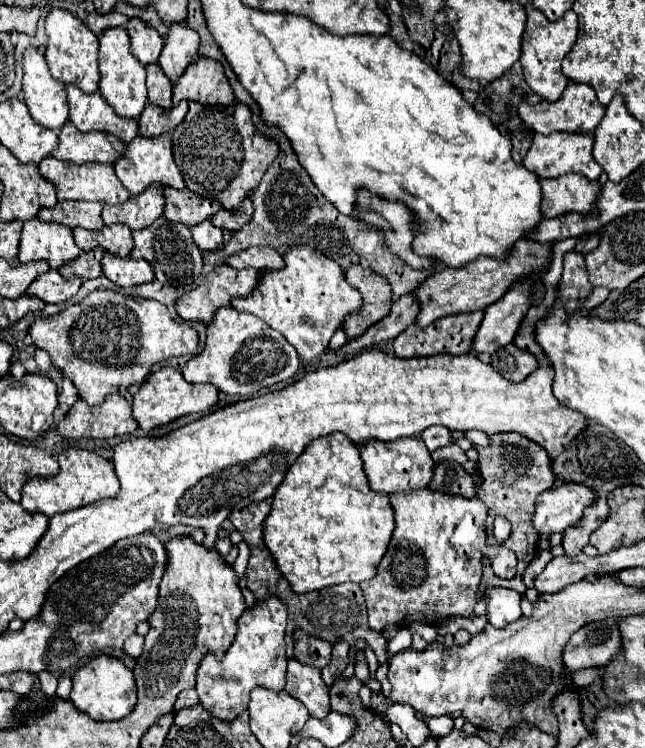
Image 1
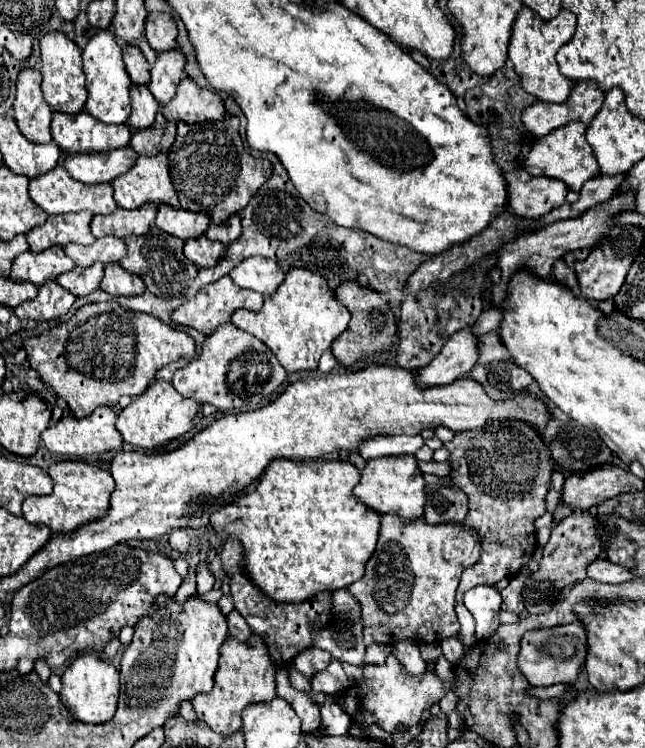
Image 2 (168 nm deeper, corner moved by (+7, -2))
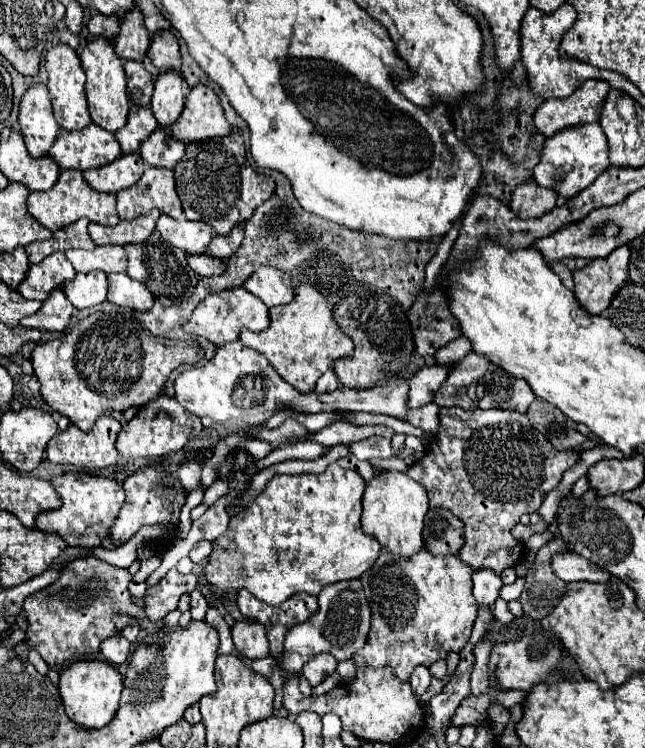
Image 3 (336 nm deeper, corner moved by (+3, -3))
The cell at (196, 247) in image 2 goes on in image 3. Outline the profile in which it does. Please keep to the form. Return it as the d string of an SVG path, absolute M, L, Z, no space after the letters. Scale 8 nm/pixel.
M191 254L187 258L191 270L201 276L201 278L207 278L207 276L221 276L223 270L225 270L225 262L219 260L219 258L211 258L207 254Z

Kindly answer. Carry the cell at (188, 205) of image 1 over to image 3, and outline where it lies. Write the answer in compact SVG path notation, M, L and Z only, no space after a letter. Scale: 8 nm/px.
M169 216L157 220L157 232L171 246L185 250L185 254L203 254L213 238L213 230L205 226L205 222L189 222L185 218L173 220Z

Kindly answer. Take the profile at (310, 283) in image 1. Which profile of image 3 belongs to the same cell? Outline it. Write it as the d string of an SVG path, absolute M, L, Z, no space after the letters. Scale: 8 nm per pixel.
M301 284L295 292L293 302L289 302L287 306L275 306L269 310L269 314L271 326L263 332L243 330L241 342L271 360L271 366L277 370L277 374L301 394L313 392L315 382L329 368L333 368L335 360L351 356L351 338L341 332L327 300L311 284Z

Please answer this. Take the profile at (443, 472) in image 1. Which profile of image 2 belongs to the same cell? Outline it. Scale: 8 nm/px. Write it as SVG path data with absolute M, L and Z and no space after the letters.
M439 487L435 493L427 493L425 503L425 521L429 523L463 523L467 515L467 495L455 487Z

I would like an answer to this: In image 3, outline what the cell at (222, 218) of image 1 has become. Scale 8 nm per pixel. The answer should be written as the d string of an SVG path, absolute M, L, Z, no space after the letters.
M235 226L227 236L213 236L207 254L213 258L231 258L243 242L243 228Z

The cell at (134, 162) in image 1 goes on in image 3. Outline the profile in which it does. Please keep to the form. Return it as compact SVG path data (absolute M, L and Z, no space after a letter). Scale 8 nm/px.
M147 168L135 186L117 194L117 212L121 220L135 220L153 208L171 218L183 216L171 170Z

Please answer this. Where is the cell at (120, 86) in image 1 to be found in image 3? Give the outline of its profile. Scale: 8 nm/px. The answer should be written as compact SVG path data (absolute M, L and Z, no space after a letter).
M95 38L93 42L89 42L85 46L85 50L81 52L81 66L85 70L87 82L85 82L85 92L87 92L87 102L89 102L89 112L91 112L91 120L109 130L115 132L119 130L125 122L127 122L127 114L129 114L129 98L127 98L127 90L125 90L125 72L123 72L123 62L119 60L119 56L113 50L113 44L105 38Z

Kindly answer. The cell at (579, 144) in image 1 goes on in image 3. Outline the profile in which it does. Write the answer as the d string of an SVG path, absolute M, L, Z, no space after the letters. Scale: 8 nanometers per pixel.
M595 122L595 124L565 128L561 130L561 134L547 138L541 162L535 166L533 176L539 186L553 188L563 198L573 198L589 184L593 184L595 178L607 168L609 168L607 136L603 134L603 128L599 126L599 122Z

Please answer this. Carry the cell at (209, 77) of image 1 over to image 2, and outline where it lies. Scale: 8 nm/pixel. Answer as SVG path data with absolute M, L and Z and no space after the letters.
M189 77L179 83L177 95L173 97L171 105L163 105L161 113L167 121L185 121L185 123L203 123L203 121L217 121L225 117L223 99L209 89L195 85Z

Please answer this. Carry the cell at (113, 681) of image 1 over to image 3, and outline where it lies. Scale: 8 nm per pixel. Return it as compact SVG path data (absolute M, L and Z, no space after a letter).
M81 660L67 666L61 676L57 690L61 694L65 714L83 728L103 728L109 724L119 708L121 690L123 690L123 678L115 664L103 662L103 660Z

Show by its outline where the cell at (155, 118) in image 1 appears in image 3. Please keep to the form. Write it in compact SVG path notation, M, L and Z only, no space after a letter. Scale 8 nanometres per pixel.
M157 128L141 146L139 150L143 162L147 166L155 166L155 168L169 168L173 170L177 166L177 162L183 158L185 154L185 144L171 138L169 132L165 128Z

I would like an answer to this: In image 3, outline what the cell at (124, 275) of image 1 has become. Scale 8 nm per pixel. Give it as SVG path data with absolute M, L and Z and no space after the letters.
M109 274L109 294L107 300L111 304L147 312L151 310L155 298L141 282L131 280L127 274Z

